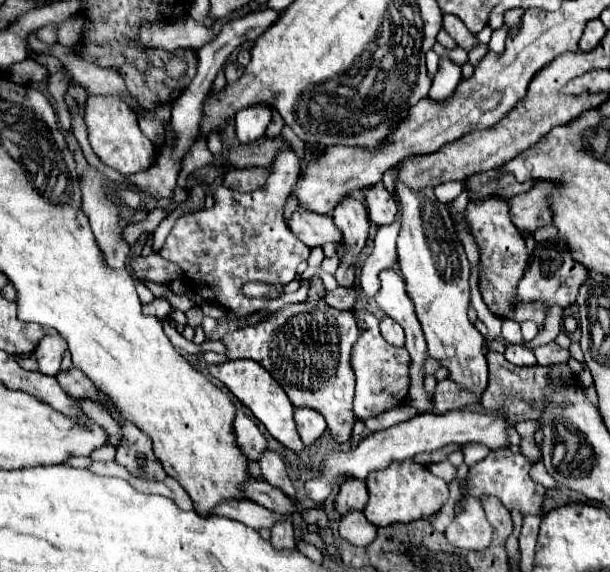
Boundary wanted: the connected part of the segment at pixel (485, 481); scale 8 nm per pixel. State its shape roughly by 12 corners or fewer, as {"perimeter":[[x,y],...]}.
{"perimeter":[[509,448],[471,466],[447,540],[483,552],[493,544],[481,496],[543,518],[545,488]]}

